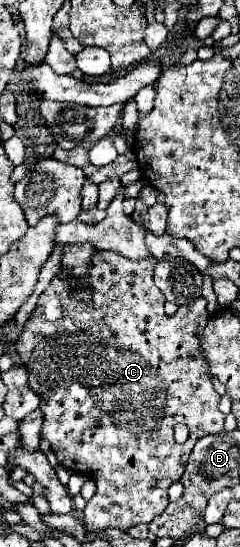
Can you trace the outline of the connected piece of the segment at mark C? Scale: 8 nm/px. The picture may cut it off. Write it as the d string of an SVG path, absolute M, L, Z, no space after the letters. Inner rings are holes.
M98 251L98 255L92 259L92 267L90 267L92 287L96 291L78 289L76 293L70 293L66 281L54 277L50 281L50 285L46 287L46 291L40 295L36 309L30 313L30 317L28 317L20 337L16 341L16 351L22 357L22 363L27 369L32 369L30 375L28 375L28 385L36 395L40 395L40 399L42 399L40 407L46 411L46 415L50 415L48 419L44 419L42 439L46 439L50 443L50 447L56 453L62 467L66 467L68 471L84 473L84 475L92 477L98 485L96 495L86 503L86 509L84 509L84 525L90 531L102 531L106 527L116 527L120 531L128 531L132 525L150 523L154 517L158 517L170 503L168 487L182 477L194 443L204 435L220 433L224 429L224 413L218 409L220 395L214 391L212 381L208 379L208 373L206 373L208 365L204 363L204 359L200 355L200 339L202 339L202 331L204 331L206 321L208 321L206 299L198 297L194 305L180 307L174 317L168 317L164 313L164 307L162 307L160 289L152 281L154 263L156 263L154 257L148 257L148 259L142 259L142 261L130 261L130 259L126 259L118 253L112 253L112 251ZM178 423L186 425L188 431L190 431L186 443L182 443L182 445L178 445L174 441L174 425L178 425Z

